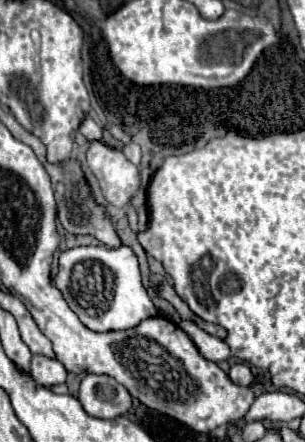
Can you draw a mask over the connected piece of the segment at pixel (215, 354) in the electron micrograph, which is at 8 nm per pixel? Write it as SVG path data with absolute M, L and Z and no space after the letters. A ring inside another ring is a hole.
M180 322L180 328L190 336L190 340L196 344L198 352L200 352L206 360L218 364L218 362L230 358L230 348L226 346L224 340L214 338L214 336L202 332L196 324L190 324L190 322Z

